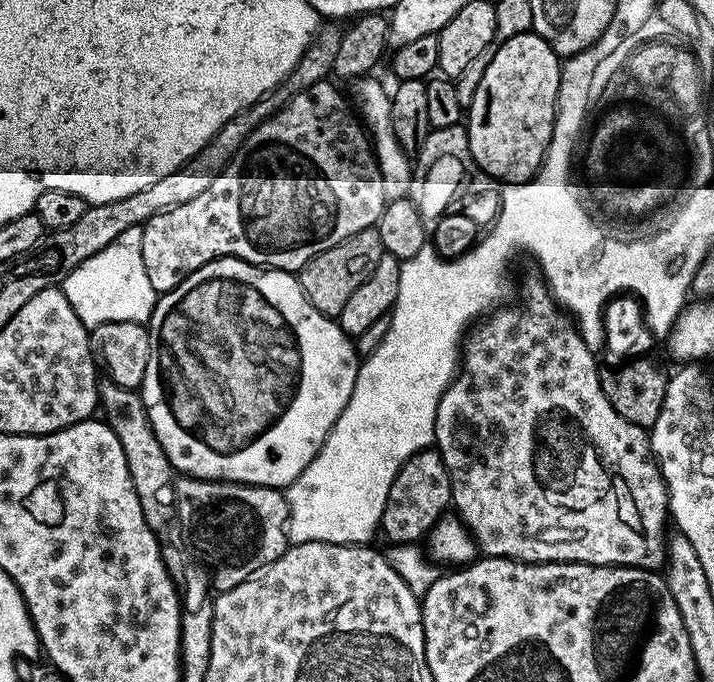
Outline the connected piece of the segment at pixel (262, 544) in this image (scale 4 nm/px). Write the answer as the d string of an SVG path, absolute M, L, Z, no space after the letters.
M181 475L176 481L176 522L178 525L178 536L180 532L181 538L184 539L185 546L183 545L183 547L199 563L203 564L205 569L210 570L210 583L217 593L230 590L234 586L241 584L243 580L249 580L256 573L263 572L290 546L288 539L288 502L285 493L278 488L263 488L257 484L232 484L229 480L199 480L193 476Z

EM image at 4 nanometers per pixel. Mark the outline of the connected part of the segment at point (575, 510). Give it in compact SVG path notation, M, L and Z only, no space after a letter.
M539 275L536 276L526 277L524 285L520 288L524 308L497 307L495 310L489 311L467 333L462 344L462 359L458 365L456 378L438 402L434 447L439 452L442 462L446 462L446 470L450 474L451 507L458 519L467 526L468 531L472 534L472 539L476 541L477 549L484 556L523 560L526 564L569 563L659 569L666 560L664 523L669 523L670 513L668 511L668 487L664 484L660 466L652 454L652 441L649 433L645 429L634 426L634 422L626 422L626 418L622 418L618 414L618 410L614 410L614 406L610 406L600 385L600 368L598 363L596 364L597 353L586 346L575 323L561 311L556 301L553 300L547 283Z

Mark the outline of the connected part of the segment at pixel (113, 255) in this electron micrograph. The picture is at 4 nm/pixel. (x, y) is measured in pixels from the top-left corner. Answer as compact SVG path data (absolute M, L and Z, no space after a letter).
M138 227L126 230L126 234L118 234L118 238L114 238L114 242L106 246L106 250L98 250L94 258L86 258L86 262L82 262L82 266L74 269L64 280L62 291L70 306L74 306L74 314L78 314L78 318L89 329L97 328L102 322L138 322L147 325L152 319L158 294L154 286L150 286L150 278L146 278L146 266L142 262L143 233L143 227Z

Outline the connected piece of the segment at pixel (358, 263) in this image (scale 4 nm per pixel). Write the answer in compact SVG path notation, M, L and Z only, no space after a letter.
M373 226L354 234L348 240L343 240L338 246L330 246L330 250L322 250L322 254L314 254L314 258L310 258L310 262L306 262L306 266L298 273L300 285L310 306L314 306L314 310L327 316L340 317L342 306L346 306L346 302L353 296L354 290L358 290L358 286L362 286L362 282L366 282L366 278L370 278L370 274L374 274L374 266L378 266L378 258L382 258L384 251L382 238L376 227Z

